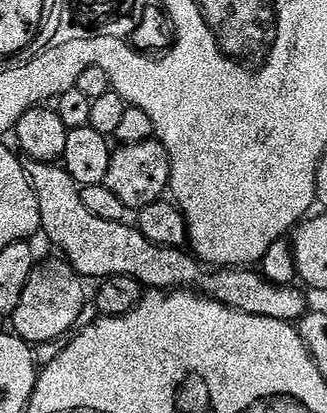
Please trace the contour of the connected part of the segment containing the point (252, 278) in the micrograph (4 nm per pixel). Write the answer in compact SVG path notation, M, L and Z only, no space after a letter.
M26 158L22 160L22 169L30 179L32 190L36 194L36 202L40 202L41 231L44 236L46 232L47 238L59 248L57 251L78 271L79 276L82 277L86 272L103 272L107 278L116 276L136 278L146 290L197 290L203 296L219 300L224 306L260 318L297 322L306 315L308 305L301 287L294 284L277 284L263 276L261 271L251 270L246 266L207 266L189 251L182 248L165 248L162 244L144 238L144 234L140 234L140 230L133 223L108 222L104 218L96 218L96 214L92 214L92 210L84 206L80 185L66 173L65 167L58 164L45 164Z

